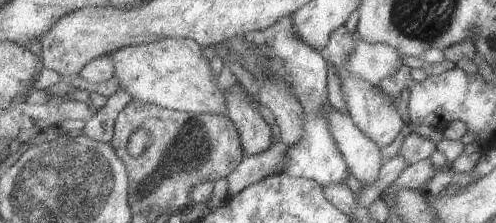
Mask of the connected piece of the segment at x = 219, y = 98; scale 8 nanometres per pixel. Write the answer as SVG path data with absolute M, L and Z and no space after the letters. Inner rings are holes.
M163 38L136 46L125 46L109 54L114 76L132 100L168 110L191 114L225 113L224 92L216 87L218 74L213 74L210 60L202 54L203 47L191 38Z

